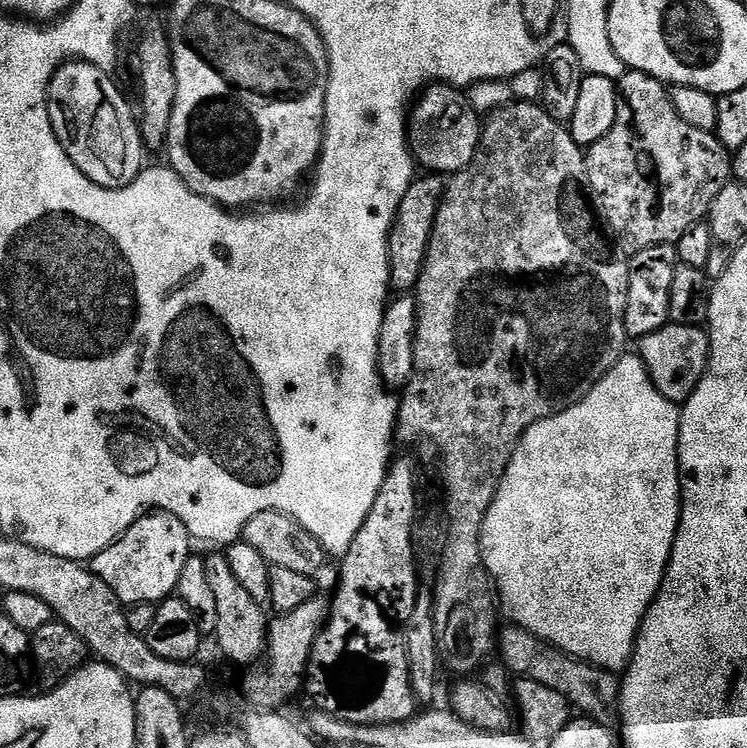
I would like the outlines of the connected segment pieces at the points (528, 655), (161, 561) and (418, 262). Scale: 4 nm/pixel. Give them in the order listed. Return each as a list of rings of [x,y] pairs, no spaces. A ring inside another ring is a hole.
[[[508,626],[498,636],[498,656],[500,660],[513,672],[513,677],[542,682],[542,686],[550,686],[550,690],[558,690],[562,698],[566,698],[577,713],[587,719],[601,724],[603,728],[615,729],[620,722],[620,685],[621,677],[605,668],[596,668],[582,660],[574,660],[565,656],[558,648],[552,647],[544,640],[540,640],[525,628]]]
[[[149,511],[130,525],[113,544],[90,561],[90,570],[106,582],[121,605],[151,604],[167,600],[175,593],[182,566],[190,555],[190,537],[186,526],[169,512]]]
[[[420,175],[413,179],[412,184],[406,190],[405,196],[402,197],[402,202],[398,206],[392,229],[388,235],[390,284],[400,294],[411,293],[420,280],[422,266],[428,257],[428,247],[438,214],[438,206],[440,205],[440,199],[444,196],[446,187],[445,181],[439,175]]]

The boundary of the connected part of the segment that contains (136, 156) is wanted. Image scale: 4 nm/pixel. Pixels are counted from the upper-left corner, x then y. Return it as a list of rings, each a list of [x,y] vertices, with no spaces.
[[[87,59],[69,60],[57,70],[48,84],[48,113],[62,150],[66,150],[70,162],[74,162],[74,166],[78,166],[78,170],[82,170],[82,174],[90,178],[90,182],[103,188],[125,188],[127,184],[133,184],[145,167],[146,149],[140,138],[140,125],[134,115],[133,105],[131,108],[124,101],[123,94],[116,89],[112,78]]]

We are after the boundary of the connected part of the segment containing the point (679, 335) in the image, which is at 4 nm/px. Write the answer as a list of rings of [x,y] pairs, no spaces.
[[[668,323],[662,330],[643,337],[639,341],[638,355],[644,361],[654,386],[668,400],[683,405],[694,394],[698,382],[708,368],[708,333],[694,324]]]

